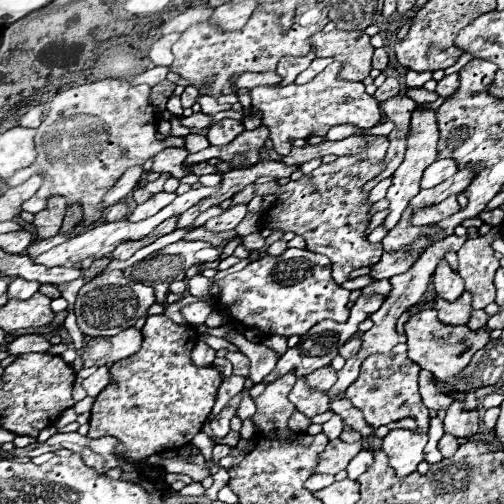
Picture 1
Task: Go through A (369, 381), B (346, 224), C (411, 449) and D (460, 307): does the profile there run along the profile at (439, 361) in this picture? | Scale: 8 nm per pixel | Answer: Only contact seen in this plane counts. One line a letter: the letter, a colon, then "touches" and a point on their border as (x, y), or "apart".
A: touches (410, 358)
B: apart
C: apart
D: touches (445, 323)

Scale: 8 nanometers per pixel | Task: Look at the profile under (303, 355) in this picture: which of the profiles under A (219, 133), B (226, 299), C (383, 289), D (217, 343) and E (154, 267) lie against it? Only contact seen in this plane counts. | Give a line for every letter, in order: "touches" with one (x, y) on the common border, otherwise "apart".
A: apart
B: touches (328, 319)
C: touches (373, 295)
D: apart
E: apart

